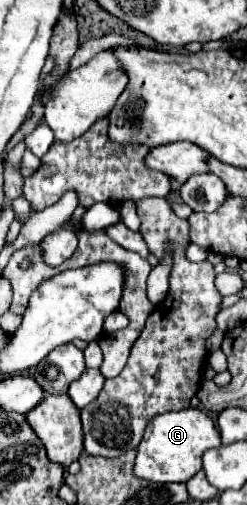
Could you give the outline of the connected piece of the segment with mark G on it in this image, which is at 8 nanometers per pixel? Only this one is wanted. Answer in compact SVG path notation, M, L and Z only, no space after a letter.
M184 408L178 412L160 414L146 426L144 438L138 446L134 474L148 482L186 482L190 476L200 472L202 454L208 448L218 448L220 444L220 434L206 412L198 408Z

